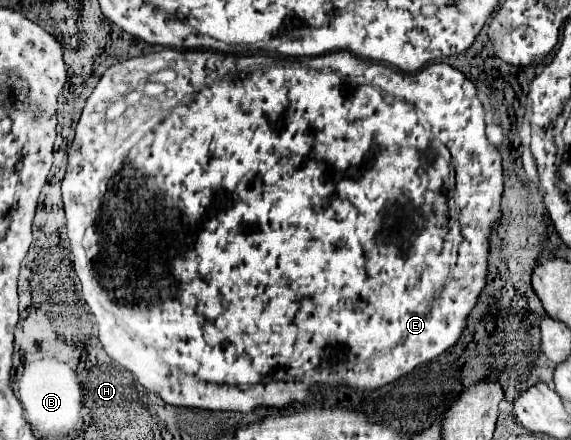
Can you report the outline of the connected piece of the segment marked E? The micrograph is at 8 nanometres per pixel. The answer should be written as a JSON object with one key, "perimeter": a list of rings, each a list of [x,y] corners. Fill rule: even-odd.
{"perimeter":[[[163,48],[163,49],[164,49],[164,50],[161,50],[161,51],[154,51],[154,52],[152,52],[152,53],[149,53],[149,54],[146,54],[146,55],[142,55],[142,56],[139,56],[139,57],[135,57],[135,58],[131,58],[131,59],[128,59],[128,60],[125,60],[125,61],[122,61],[122,62],[118,62],[118,63],[116,63],[116,64],[114,64],[114,65],[112,65],[112,66],[111,66],[111,67],[110,67],[110,68],[108,68],[108,69],[107,69],[107,70],[106,70],[106,71],[105,71],[105,72],[104,72],[104,74],[103,74],[103,76],[102,76],[102,77],[101,77],[101,78],[100,78],[100,80],[99,80],[99,83],[98,83],[98,84],[97,84],[97,86],[96,86],[96,88],[95,88],[95,89],[94,89],[94,91],[93,91],[93,92],[92,92],[92,94],[91,94],[91,95],[90,95],[90,96],[89,96],[89,98],[88,98],[88,99],[87,99],[87,101],[86,101],[86,105],[85,105],[85,107],[84,107],[84,109],[83,109],[83,111],[82,111],[82,114],[81,114],[81,117],[80,117],[80,119],[79,119],[79,121],[78,121],[78,124],[77,124],[77,126],[76,126],[76,131],[75,131],[75,137],[74,137],[74,142],[72,142],[72,144],[71,144],[71,146],[70,146],[70,150],[68,150],[68,168],[66,168],[66,176],[64,176],[64,180],[62,180],[62,183],[61,183],[61,195],[62,195],[62,200],[64,200],[64,212],[66,212],[66,228],[68,228],[68,238],[70,238],[70,254],[72,254],[72,264],[74,264],[74,270],[76,270],[76,274],[78,274],[78,278],[80,278],[80,282],[82,282],[82,294],[84,294],[84,300],[86,300],[86,304],[88,304],[88,306],[90,306],[90,310],[92,310],[92,314],[94,314],[94,316],[96,316],[96,320],[98,320],[98,330],[100,330],[100,344],[102,344],[102,346],[104,346],[104,350],[106,350],[106,354],[108,354],[108,356],[110,356],[110,358],[112,358],[112,360],[114,360],[114,362],[118,362],[118,364],[120,364],[120,366],[124,366],[124,368],[126,368],[126,370],[130,370],[130,372],[132,372],[132,374],[134,374],[134,376],[136,376],[136,380],[138,380],[138,382],[140,382],[140,384],[142,384],[142,386],[144,386],[144,388],[146,388],[146,390],[152,390],[152,392],[154,392],[154,394],[158,394],[158,396],[160,396],[160,398],[162,398],[162,400],[164,400],[164,402],[166,402],[166,404],[172,404],[172,406],[184,406],[184,408],[202,408],[202,410],[230,410],[230,412],[252,412],[252,410],[256,410],[256,408],[260,408],[260,406],[266,406],[266,408],[286,408],[286,406],[288,406],[288,404],[292,404],[292,402],[300,402],[300,404],[304,404],[304,402],[310,402],[310,400],[312,400],[312,398],[314,398],[314,392],[312,392],[312,388],[314,388],[314,386],[316,386],[316,388],[318,388],[318,392],[320,392],[320,396],[336,396],[336,394],[338,394],[338,392],[340,392],[340,388],[342,388],[342,386],[348,386],[348,388],[352,388],[352,390],[356,390],[356,392],[366,392],[366,390],[376,390],[376,388],[382,388],[382,386],[386,386],[386,384],[390,384],[390,382],[394,382],[394,380],[398,380],[398,378],[400,378],[400,376],[404,376],[404,374],[408,374],[408,372],[410,372],[410,370],[414,370],[414,368],[416,368],[416,366],[420,366],[420,364],[424,364],[424,362],[430,362],[430,360],[432,360],[432,358],[436,358],[436,356],[440,356],[440,354],[442,354],[442,352],[446,352],[446,350],[448,350],[448,348],[450,348],[450,346],[454,346],[454,342],[456,342],[456,340],[458,340],[458,338],[460,338],[460,334],[462,334],[462,330],[464,330],[464,326],[466,326],[466,318],[468,318],[468,314],[470,314],[470,312],[472,312],[472,308],[474,308],[474,304],[476,304],[476,300],[478,300],[478,296],[480,296],[480,292],[482,292],[482,288],[484,288],[484,282],[486,282],[486,266],[488,266],[488,264],[486,264],[486,260],[488,260],[488,236],[490,236],[490,230],[492,230],[492,226],[494,226],[494,224],[496,224],[496,222],[498,222],[498,220],[500,220],[500,216],[502,216],[502,214],[500,214],[500,198],[502,198],[502,158],[500,158],[500,152],[498,152],[498,148],[496,148],[496,146],[494,146],[494,144],[490,144],[490,142],[488,142],[488,138],[486,138],[486,134],[484,134],[484,108],[482,108],[482,104],[480,104],[480,100],[478,100],[478,96],[476,96],[476,88],[474,88],[474,84],[472,84],[472,82],[470,82],[470,80],[468,80],[468,78],[466,78],[466,76],[464,76],[464,74],[462,74],[462,72],[460,72],[460,70],[456,70],[456,68],[452,68],[452,66],[448,66],[448,64],[428,64],[428,66],[426,66],[426,68],[422,68],[422,70],[418,70],[418,72],[410,72],[410,74],[406,74],[406,72],[402,72],[402,70],[396,70],[396,68],[390,68],[390,66],[384,66],[384,64],[376,64],[376,62],[366,62],[366,60],[362,60],[362,58],[358,58],[358,56],[354,56],[354,54],[350,54],[350,52],[344,52],[344,50],[340,50],[340,52],[330,52],[330,53],[328,53],[328,54],[324,54],[324,55],[322,55],[322,56],[314,56],[314,57],[305,57],[305,60],[304,60],[304,59],[299,59],[299,60],[297,60],[297,61],[293,61],[293,62],[292,62],[292,60],[288,60],[288,62],[286,62],[286,60],[280,60],[280,58],[272,58],[272,56],[226,56],[226,54],[220,54],[220,52],[212,52],[212,50],[175,50],[175,49],[174,49],[174,48]],[[163,93],[167,93],[167,95],[170,95],[170,96],[171,96],[171,97],[172,97],[172,99],[173,99],[173,100],[172,100],[172,101],[173,101],[173,102],[171,102],[171,103],[162,103],[162,102],[160,102],[160,103],[159,103],[159,95],[160,95],[160,94],[163,94]]]}

